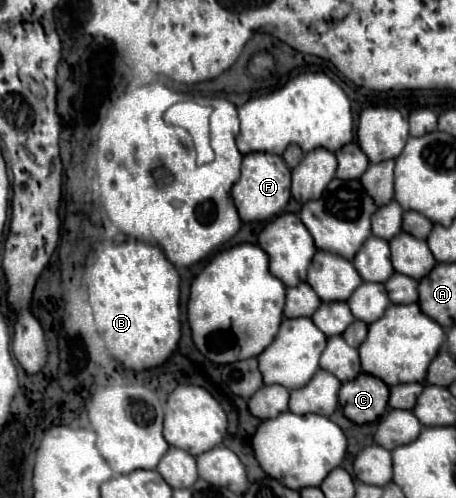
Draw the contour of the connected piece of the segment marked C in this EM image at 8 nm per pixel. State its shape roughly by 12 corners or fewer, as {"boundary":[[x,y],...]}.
{"boundary":[[359,373],[341,385],[339,401],[353,423],[377,421],[389,387]]}

